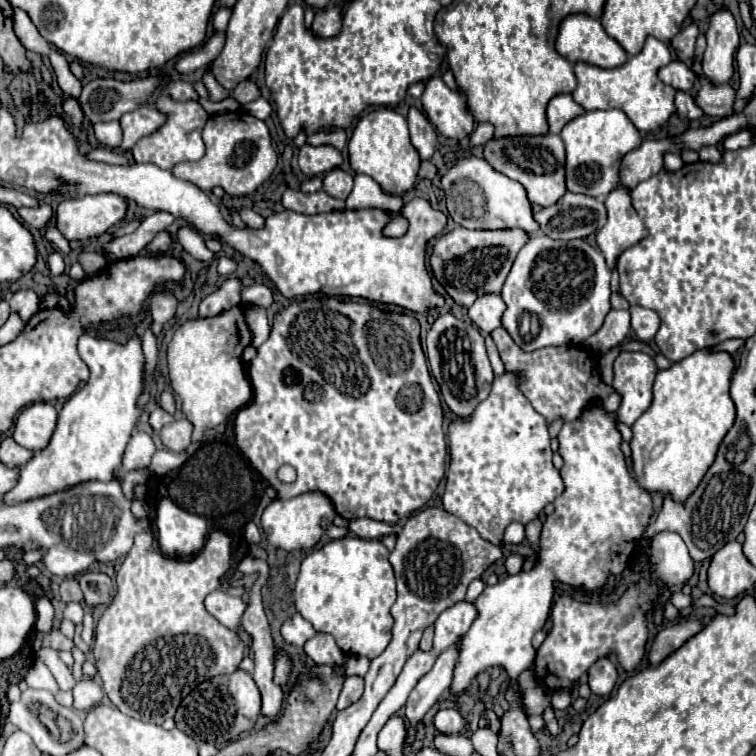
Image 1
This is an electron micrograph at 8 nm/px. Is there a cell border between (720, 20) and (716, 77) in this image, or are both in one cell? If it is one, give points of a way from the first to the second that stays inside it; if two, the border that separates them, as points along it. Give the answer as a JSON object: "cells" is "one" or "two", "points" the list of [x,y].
{"cells":"one","points":[[730,23]]}

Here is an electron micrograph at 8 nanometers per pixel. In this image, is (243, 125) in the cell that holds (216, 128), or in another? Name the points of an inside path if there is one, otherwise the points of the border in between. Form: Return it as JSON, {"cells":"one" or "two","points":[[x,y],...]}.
{"cells":"one","points":[[229,124]]}

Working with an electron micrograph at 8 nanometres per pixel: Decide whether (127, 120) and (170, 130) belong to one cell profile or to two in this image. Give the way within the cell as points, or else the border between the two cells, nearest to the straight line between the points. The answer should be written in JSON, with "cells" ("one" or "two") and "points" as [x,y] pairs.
{"cells":"two","points":[[130,151],[137,144],[137,141],[139,141],[139,139],[142,139],[147,135],[152,135],[165,122],[165,114],[161,113],[157,109]]}

